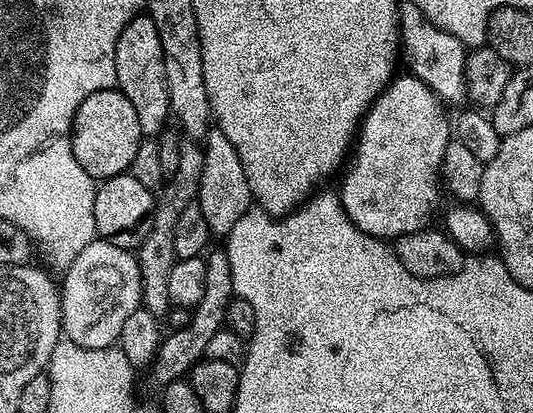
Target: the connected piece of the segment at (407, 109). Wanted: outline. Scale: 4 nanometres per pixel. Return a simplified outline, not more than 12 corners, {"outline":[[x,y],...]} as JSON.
{"outline":[[410,72],[375,98],[337,187],[361,232],[428,225],[453,138]]}

